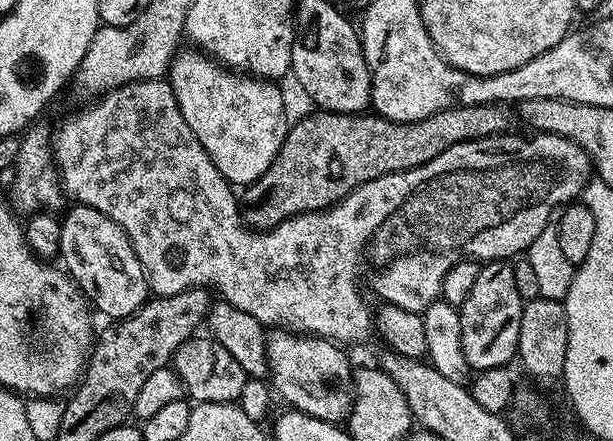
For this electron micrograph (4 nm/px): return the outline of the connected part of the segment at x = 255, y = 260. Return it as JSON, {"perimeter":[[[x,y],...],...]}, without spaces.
{"perimeter":[[[169,79],[134,80],[131,84],[114,88],[101,98],[87,104],[90,105],[82,113],[72,113],[59,126],[58,132],[56,128],[52,136],[54,162],[58,165],[58,178],[62,181],[63,193],[67,197],[75,196],[73,199],[77,203],[92,206],[92,210],[100,210],[100,214],[112,218],[112,222],[121,226],[124,234],[128,234],[132,242],[132,250],[136,250],[136,258],[140,258],[140,266],[144,266],[146,281],[154,296],[171,296],[185,288],[208,288],[217,295],[219,292],[222,295],[219,297],[225,303],[236,306],[236,310],[244,310],[244,314],[252,314],[252,318],[256,318],[264,326],[274,330],[289,330],[295,334],[332,340],[342,346],[358,344],[361,340],[368,339],[370,332],[372,336],[372,308],[370,312],[365,298],[362,297],[362,279],[365,276],[382,302],[421,314],[434,300],[441,297],[444,274],[448,274],[448,270],[452,270],[456,262],[460,262],[463,258],[489,262],[509,261],[511,258],[521,257],[550,222],[550,215],[554,209],[561,209],[577,201],[592,179],[590,155],[575,140],[569,140],[551,132],[531,135],[531,140],[525,140],[522,136],[499,134],[448,146],[444,154],[436,154],[436,158],[432,158],[432,162],[424,162],[424,166],[384,174],[384,178],[364,182],[364,186],[352,190],[339,204],[331,204],[330,207],[323,208],[321,212],[301,212],[300,215],[284,221],[276,228],[251,230],[242,223],[240,200],[235,189],[222,177],[220,170],[216,170],[212,158],[204,150],[204,146],[200,146],[196,134],[192,134],[188,122],[184,122],[184,114],[180,114],[180,106],[176,102],[176,94],[172,90]]]}

